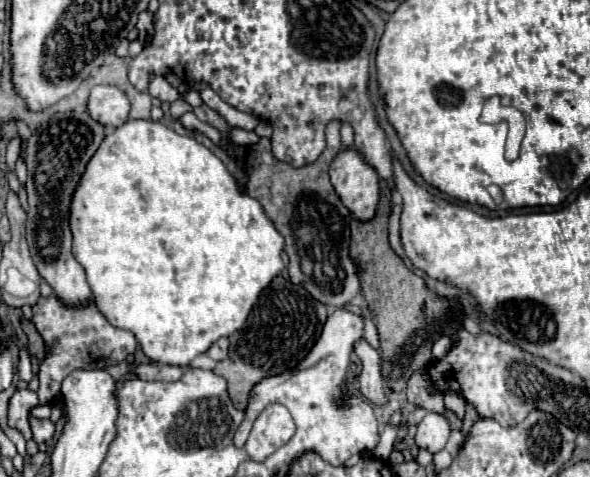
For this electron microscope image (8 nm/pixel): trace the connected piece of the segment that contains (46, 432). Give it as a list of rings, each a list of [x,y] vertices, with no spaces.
[[[29,415],[29,423],[31,423],[31,431],[33,431],[33,441],[35,443],[45,443],[55,433],[55,425],[51,423],[51,419],[37,419],[37,417]]]

